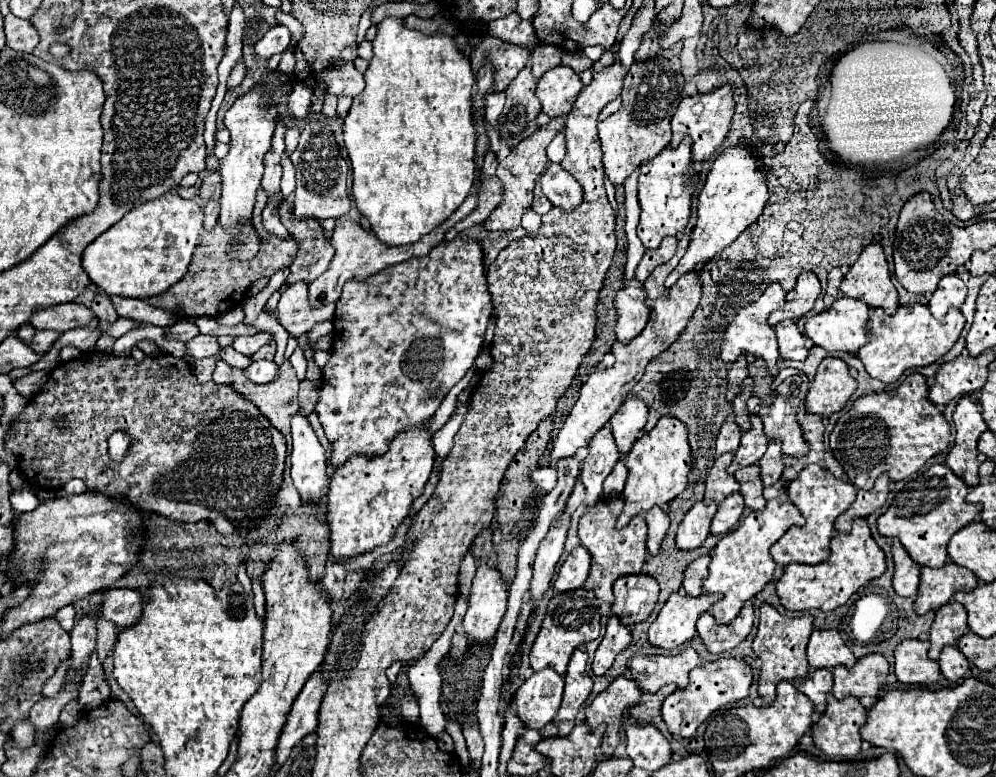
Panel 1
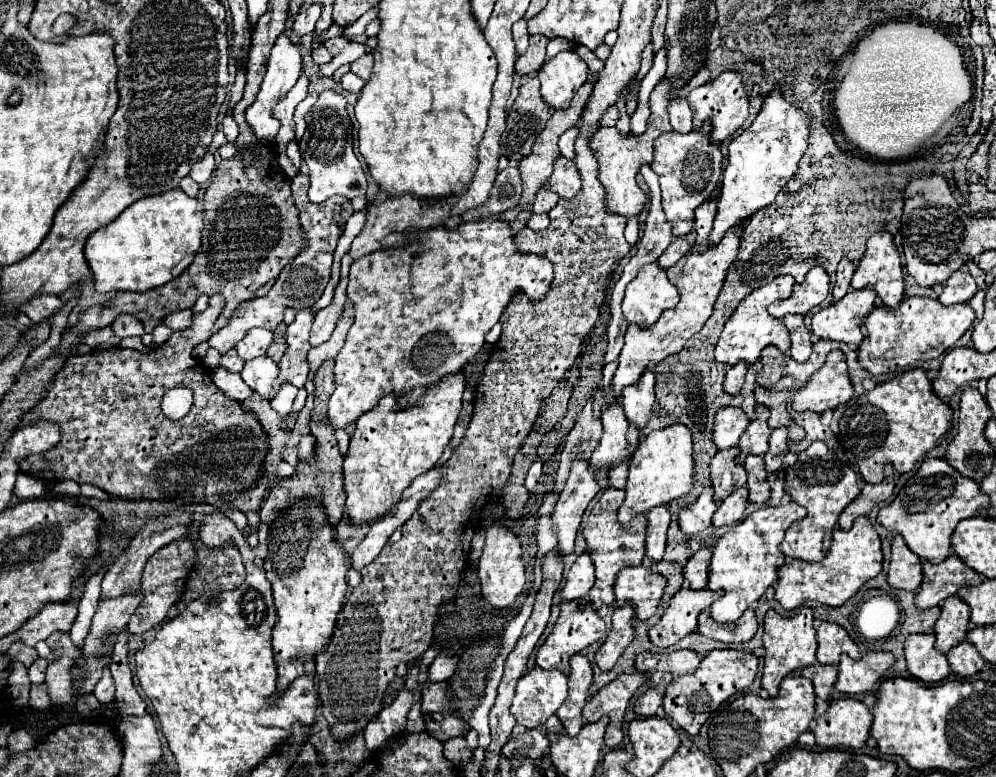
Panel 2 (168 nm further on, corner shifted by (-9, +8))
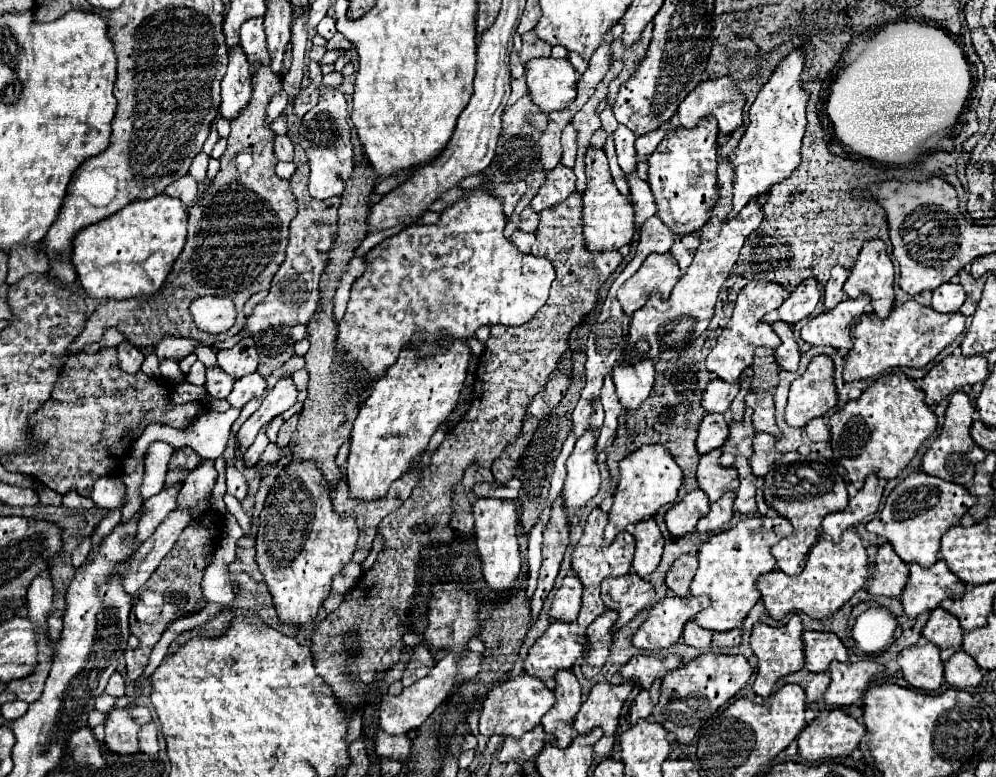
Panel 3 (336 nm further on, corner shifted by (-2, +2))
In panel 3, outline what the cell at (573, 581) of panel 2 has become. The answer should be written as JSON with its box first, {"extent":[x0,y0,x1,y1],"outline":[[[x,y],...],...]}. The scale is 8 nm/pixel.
{"extent":[549,574,583,622],"outline":[[[575,574],[565,576],[561,588],[553,596],[553,606],[549,610],[549,616],[559,622],[575,622],[579,608],[581,608],[581,594],[583,584]]]}

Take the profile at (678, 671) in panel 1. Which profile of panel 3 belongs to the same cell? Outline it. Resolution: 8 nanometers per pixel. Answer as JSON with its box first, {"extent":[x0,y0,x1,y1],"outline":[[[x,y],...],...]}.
{"extent":[621,656,683,690],"outline":[[[633,656],[625,666],[621,666],[621,676],[625,680],[637,680],[645,690],[651,688],[655,678],[663,678],[669,670],[683,664],[679,656]]]}

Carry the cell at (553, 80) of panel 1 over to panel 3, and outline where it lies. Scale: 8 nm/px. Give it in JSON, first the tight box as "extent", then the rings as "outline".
{"extent":[525,58,579,112],"outline":[[[533,58],[525,66],[531,100],[545,112],[567,108],[577,94],[579,74],[567,58]]]}

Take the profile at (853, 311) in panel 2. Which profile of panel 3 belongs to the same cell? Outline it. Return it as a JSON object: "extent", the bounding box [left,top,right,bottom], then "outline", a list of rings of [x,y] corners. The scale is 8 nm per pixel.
{"extent":[801,296,869,350],"outline":[[[859,296],[855,300],[843,300],[837,308],[821,312],[817,318],[809,320],[801,328],[801,338],[807,344],[825,344],[835,350],[849,350],[853,340],[849,336],[851,326],[867,312],[869,296]]]}

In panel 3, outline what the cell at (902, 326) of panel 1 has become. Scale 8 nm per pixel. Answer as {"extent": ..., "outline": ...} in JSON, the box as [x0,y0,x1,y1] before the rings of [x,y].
{"extent":[843,300,965,382],"outline":[[[915,300],[895,306],[885,320],[877,314],[863,314],[853,326],[853,348],[845,356],[843,378],[845,382],[853,382],[871,378],[889,368],[925,368],[963,332],[963,328],[965,316],[961,312],[941,314]]]}

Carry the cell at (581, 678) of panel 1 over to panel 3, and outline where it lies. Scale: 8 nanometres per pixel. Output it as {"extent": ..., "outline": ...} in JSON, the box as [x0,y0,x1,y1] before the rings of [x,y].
{"extent":[541,670,581,749],"outline":[[[559,670],[555,682],[555,704],[541,718],[541,726],[555,736],[559,748],[565,749],[575,737],[572,722],[581,708],[581,686],[571,670]]]}

